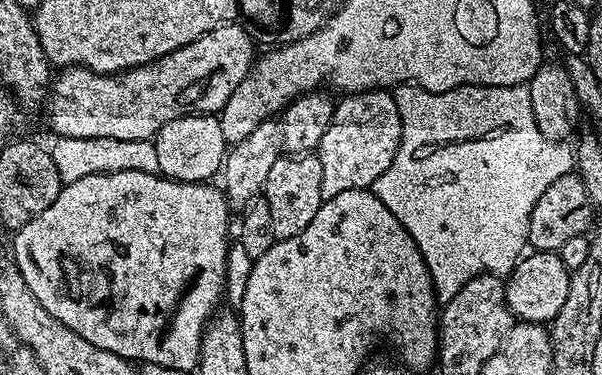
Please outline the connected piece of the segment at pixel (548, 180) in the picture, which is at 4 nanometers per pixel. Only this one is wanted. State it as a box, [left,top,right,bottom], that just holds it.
[374,84,576,303]

